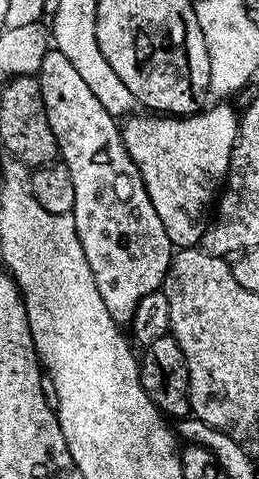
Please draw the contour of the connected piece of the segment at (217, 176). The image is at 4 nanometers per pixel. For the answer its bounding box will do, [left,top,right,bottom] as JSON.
[120,104,239,248]

